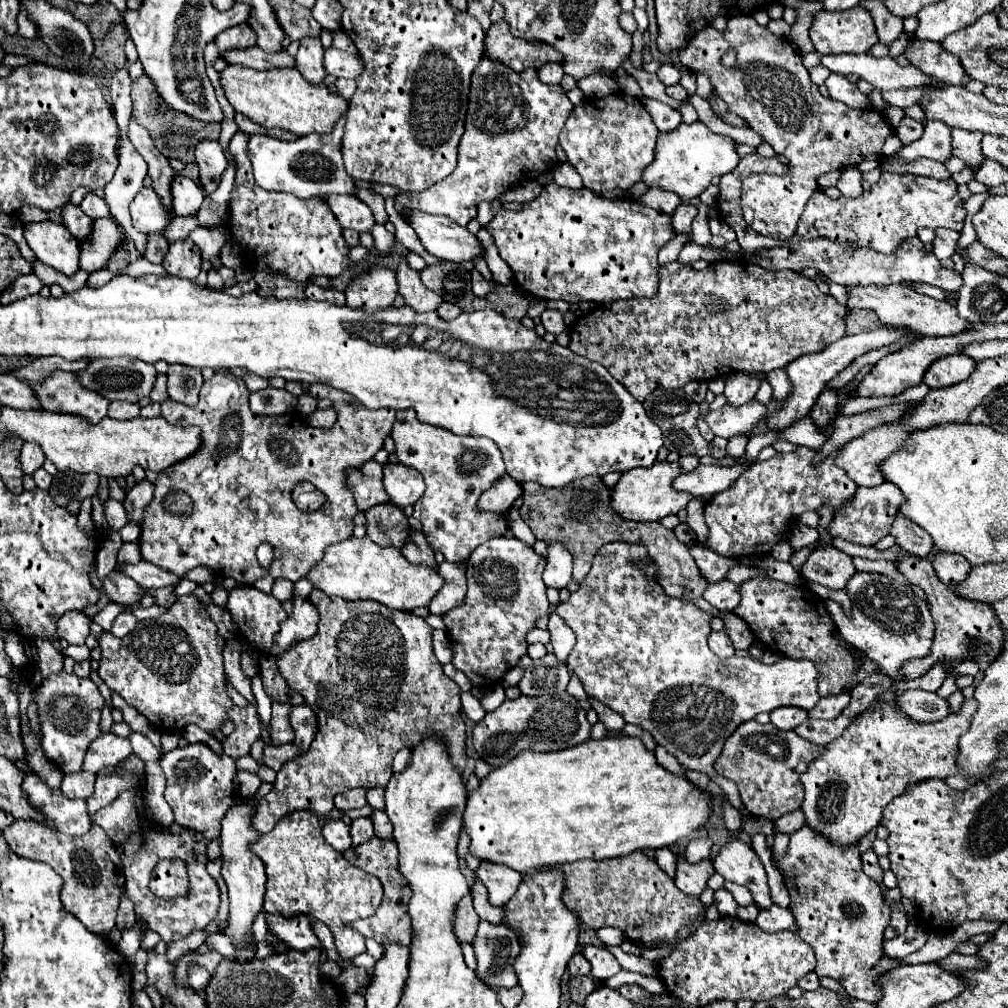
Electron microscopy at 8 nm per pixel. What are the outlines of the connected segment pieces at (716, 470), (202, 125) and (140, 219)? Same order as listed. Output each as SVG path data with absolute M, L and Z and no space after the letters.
M699 465L691 473L679 475L673 481L675 491L691 493L693 497L715 495L727 489L749 465L733 465L733 467L719 467L719 465Z
M147 73L133 79L131 99L133 99L133 115L135 115L135 119L151 133L155 147L167 159L181 159L185 163L191 163L195 159L193 149L195 149L197 141L201 141L201 139L219 139L221 123L213 123L213 121L205 123L205 121L199 121L199 119L195 119L195 117L187 115L187 113L173 111L171 107L167 107L167 103L163 103L163 99L159 97L159 91L155 89L153 79L149 79Z
M143 187L143 191L139 191L139 195L131 201L129 209L133 227L145 235L163 231L163 227L167 227L171 221L169 209L163 205L163 201L159 201L159 195L151 187Z

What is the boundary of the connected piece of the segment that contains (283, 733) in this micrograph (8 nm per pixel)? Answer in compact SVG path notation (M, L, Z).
M273 701L273 719L271 719L271 743L291 743L293 741L293 727L289 721L293 705L291 703L279 703Z

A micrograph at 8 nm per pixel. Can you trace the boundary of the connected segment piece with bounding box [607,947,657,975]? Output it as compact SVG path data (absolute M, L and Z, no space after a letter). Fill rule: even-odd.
M607 947L607 951L611 951L619 965L625 969L625 971L635 971L635 973L643 973L643 975L657 975L655 971L655 963L641 957L641 955L631 955L631 953L625 953L621 947Z

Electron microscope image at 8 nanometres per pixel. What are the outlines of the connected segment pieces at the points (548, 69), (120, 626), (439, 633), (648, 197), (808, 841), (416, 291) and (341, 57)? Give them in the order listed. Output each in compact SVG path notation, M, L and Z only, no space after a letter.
M545 63L539 69L539 79L543 83L561 83L561 79L563 79L563 67L561 67L561 63Z
M119 613L117 615L117 619L113 621L113 627L111 627L111 633L115 635L115 637L125 637L127 633L131 633L133 629L135 629L135 625L137 625L137 617L135 615L131 615L131 613Z
M443 629L433 631L433 651L439 663L449 663L451 661L451 649L449 649L449 639Z
M655 187L643 195L641 203L647 207L653 207L657 211L673 211L681 203L681 199L677 195L673 195L673 191L665 191L665 189Z
M809 825L791 833L787 855L775 861L785 887L791 895L791 911L799 923L801 939L807 941L817 957L815 973L837 979L849 995L857 999L877 999L873 965L883 957L883 931L891 923L881 887L863 873L859 843L841 847Z
M401 261L399 269L397 269L397 283L399 283L399 295L405 299L405 305L417 313L435 311L443 301L443 299L439 299L439 295L435 295L433 291L423 287L419 273L409 269L409 265L405 261Z
M335 47L325 49L325 71L333 77L345 77L355 79L363 71L363 61L355 55L347 55Z

